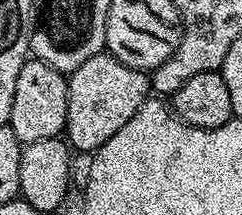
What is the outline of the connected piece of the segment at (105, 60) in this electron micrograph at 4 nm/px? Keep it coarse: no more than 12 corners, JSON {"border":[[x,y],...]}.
{"border":[[105,50],[68,73],[64,135],[101,148],[151,96]]}

